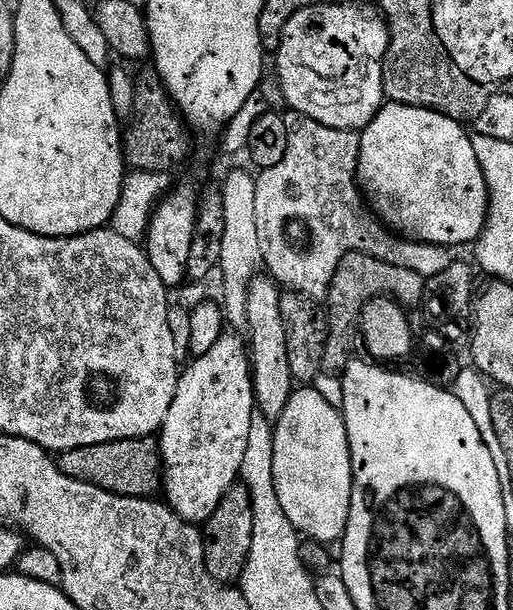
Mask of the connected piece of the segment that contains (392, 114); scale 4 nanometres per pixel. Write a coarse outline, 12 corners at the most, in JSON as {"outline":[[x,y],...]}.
{"outline":[[384,104],[359,138],[361,192],[430,245],[478,242],[489,191],[471,133]]}

